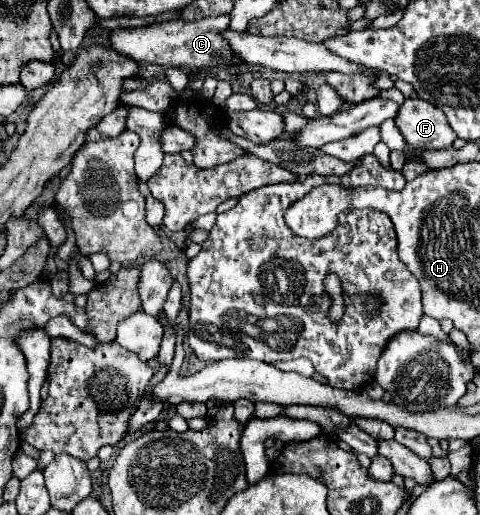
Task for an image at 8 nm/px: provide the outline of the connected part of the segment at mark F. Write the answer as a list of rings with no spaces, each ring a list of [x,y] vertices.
[[[410,97],[402,103],[396,125],[412,149],[448,149],[456,139],[446,115],[418,97]]]

